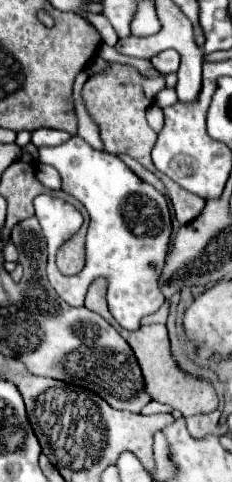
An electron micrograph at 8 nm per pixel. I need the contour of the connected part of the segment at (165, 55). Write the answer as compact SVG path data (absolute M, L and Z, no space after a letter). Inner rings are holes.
M167 49L167 51L161 51L157 53L153 59L153 67L161 73L175 73L179 69L179 61L181 61L181 55L175 51L175 49Z

